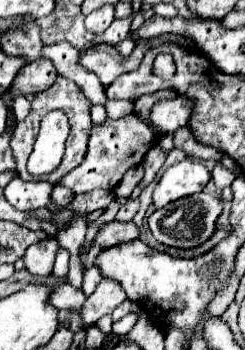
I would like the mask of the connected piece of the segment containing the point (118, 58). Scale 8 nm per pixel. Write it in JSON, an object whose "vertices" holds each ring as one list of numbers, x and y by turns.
{"vertices":[[150,41,150,43,144,43,144,45,138,45,130,57,122,57,112,45,98,45,94,49,88,49,84,55,80,55,80,65,84,65,88,71,94,71,98,77,100,77,100,83,104,87,112,85,120,75,124,73,130,73,134,69,138,69,140,61,142,61,142,55,160,45,162,41]]}

